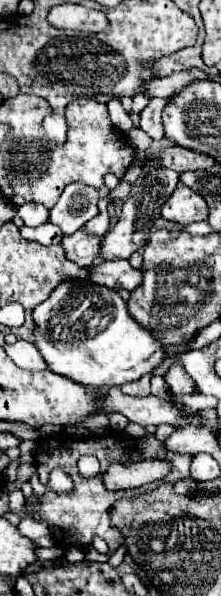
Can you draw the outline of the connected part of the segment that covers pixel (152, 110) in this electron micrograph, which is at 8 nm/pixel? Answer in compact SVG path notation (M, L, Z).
M154 97L140 113L139 127L148 133L153 140L160 140L164 137L162 111L168 102L168 99Z

